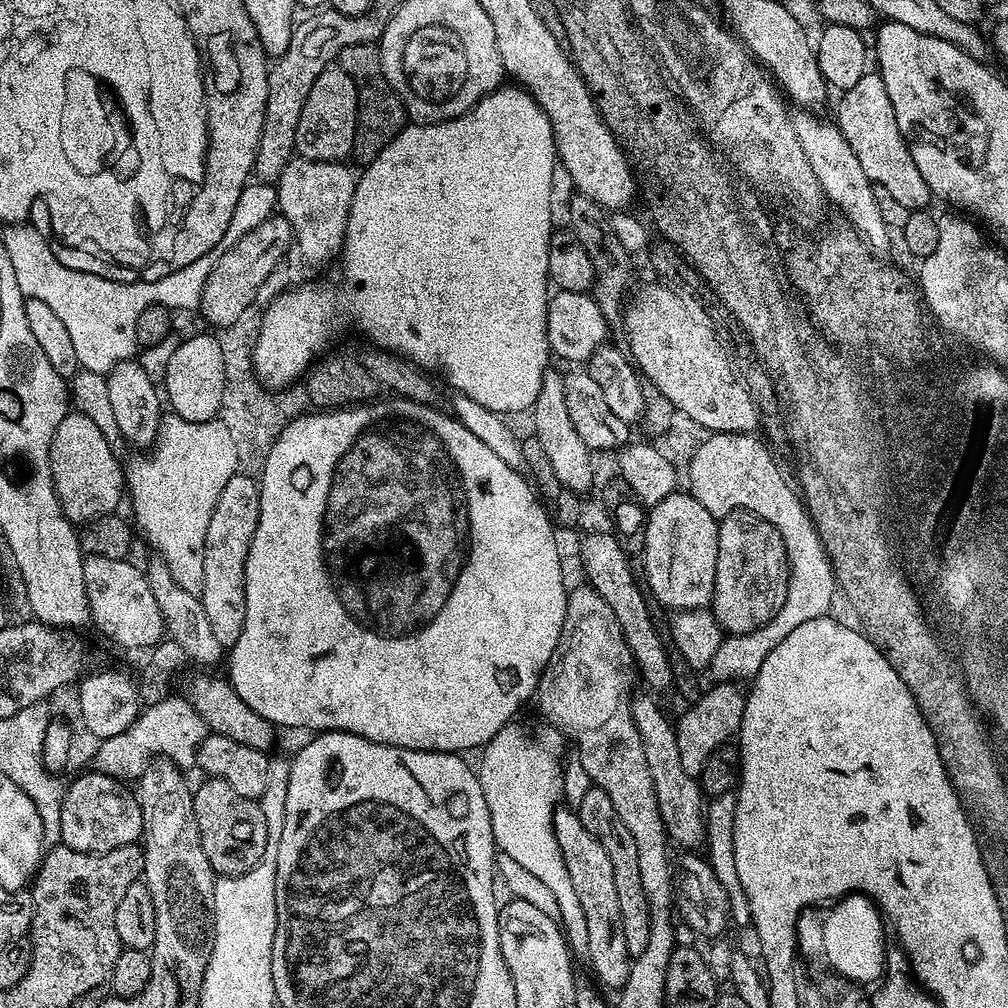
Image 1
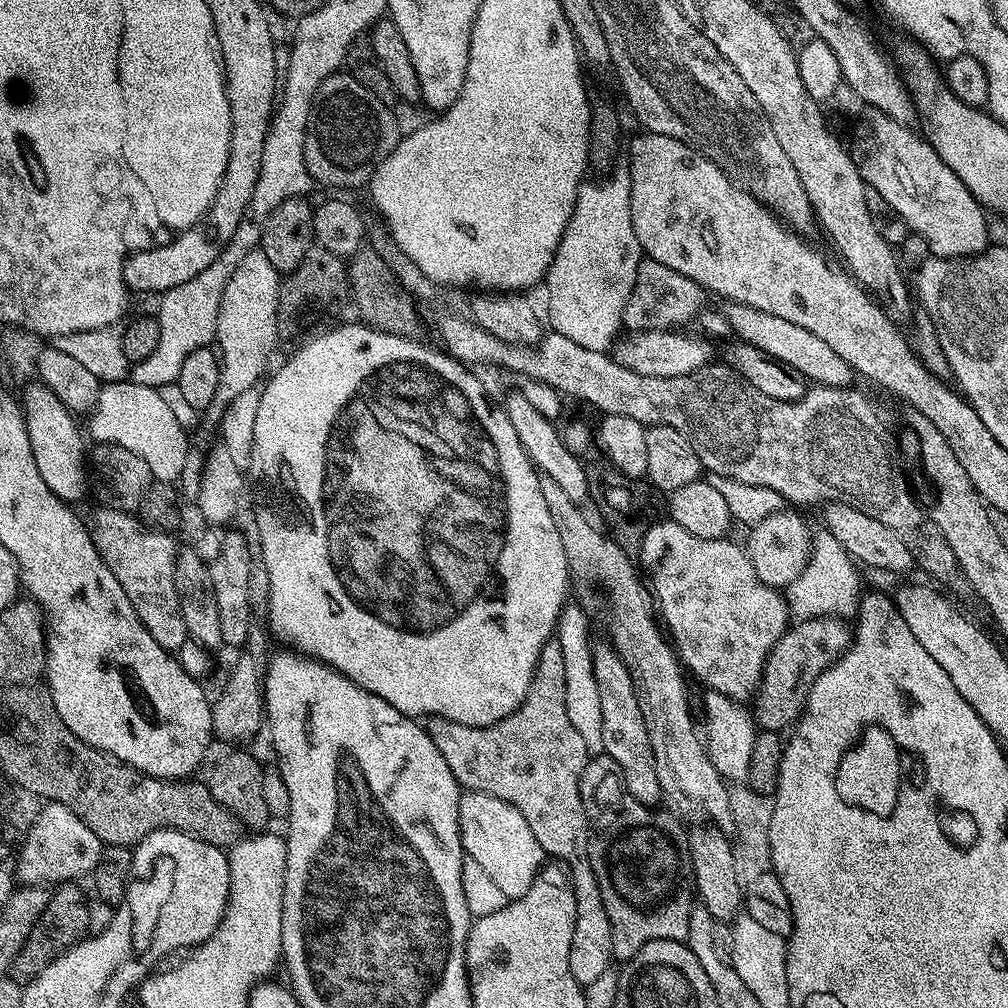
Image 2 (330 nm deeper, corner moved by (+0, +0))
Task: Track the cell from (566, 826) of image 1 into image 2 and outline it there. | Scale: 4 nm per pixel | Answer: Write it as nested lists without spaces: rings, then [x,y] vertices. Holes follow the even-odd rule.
[[[556,639],[548,640],[542,646],[542,654],[538,654],[536,669],[530,682],[530,690],[526,698],[506,718],[494,722],[485,728],[475,728],[459,724],[453,720],[443,720],[441,716],[433,716],[427,721],[428,737],[438,746],[442,758],[446,758],[446,766],[450,766],[450,774],[460,783],[461,789],[470,792],[488,792],[494,798],[502,798],[514,810],[526,818],[526,826],[534,830],[534,838],[538,838],[538,846],[553,861],[566,866],[572,882],[576,917],[574,918],[574,938],[570,942],[570,974],[582,986],[594,982],[594,978],[602,975],[613,963],[612,927],[606,914],[606,906],[602,902],[602,890],[598,886],[598,878],[588,861],[586,845],[588,842],[588,815],[580,793],[580,779],[590,759],[581,735],[574,730],[569,715],[566,714],[566,671],[562,660],[562,645]]]

